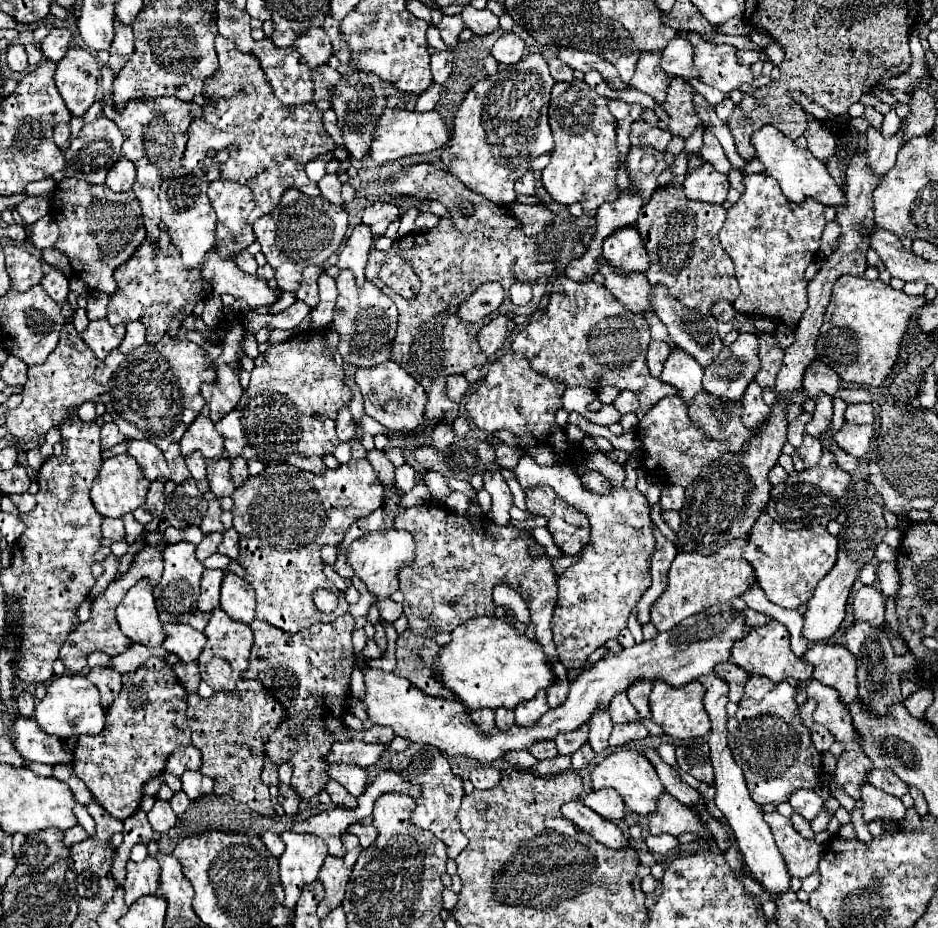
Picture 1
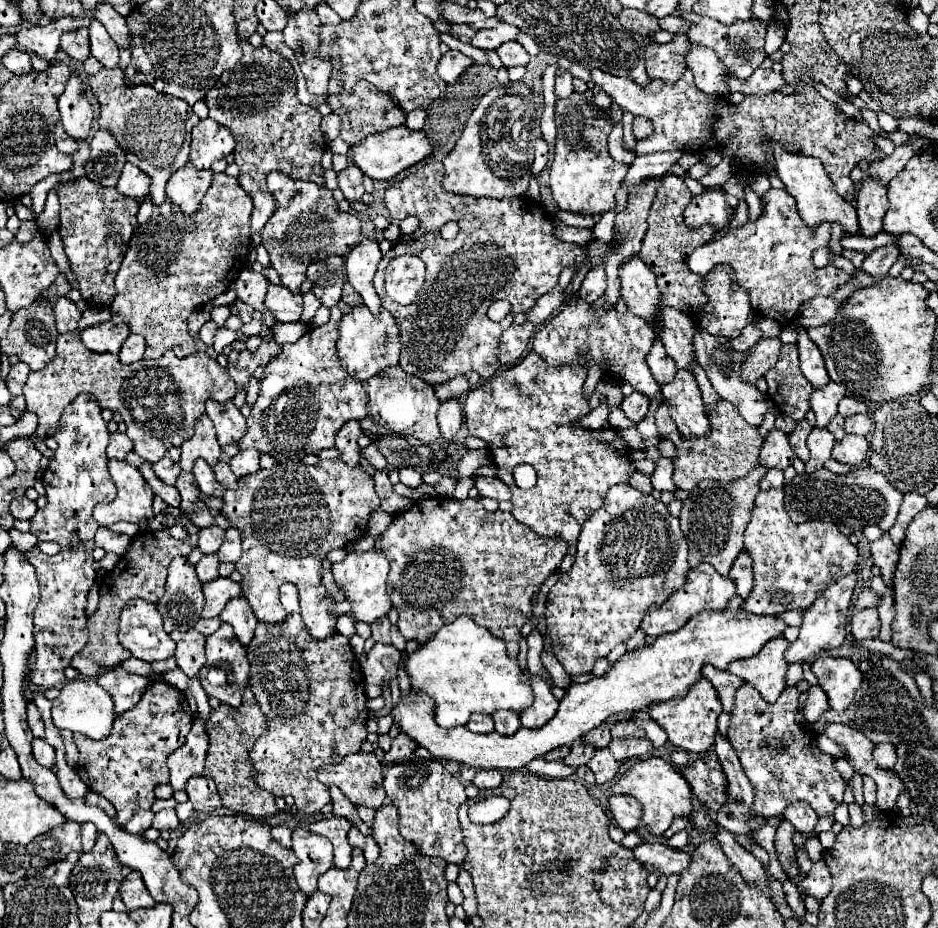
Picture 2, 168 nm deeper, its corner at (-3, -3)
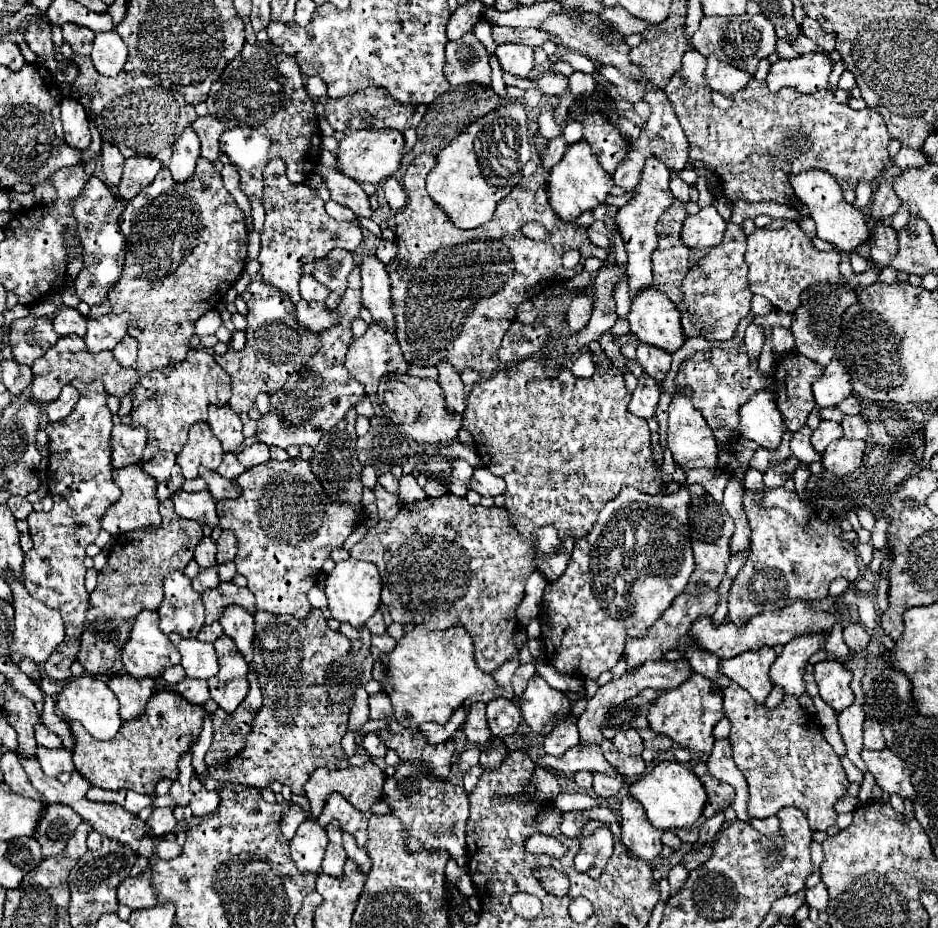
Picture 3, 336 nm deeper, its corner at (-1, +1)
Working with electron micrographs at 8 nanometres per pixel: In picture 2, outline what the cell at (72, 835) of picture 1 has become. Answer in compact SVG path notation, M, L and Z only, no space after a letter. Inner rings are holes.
M83 823L83 825L81 825L81 841L83 841L83 851L85 851L85 853L95 847L97 827L93 827L93 823Z

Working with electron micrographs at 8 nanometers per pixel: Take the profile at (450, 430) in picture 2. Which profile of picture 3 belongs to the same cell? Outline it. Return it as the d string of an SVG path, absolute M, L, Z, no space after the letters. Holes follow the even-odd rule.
M447 363L439 365L437 369L439 369L439 385L445 393L447 411L453 415L461 415L465 411L465 389L459 373L453 371L453 367L447 367Z

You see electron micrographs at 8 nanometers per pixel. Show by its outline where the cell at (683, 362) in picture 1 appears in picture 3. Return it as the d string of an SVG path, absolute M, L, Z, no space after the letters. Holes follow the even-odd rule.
M685 387L683 391L675 391L671 405L669 405L669 429L667 429L667 447L673 453L673 459L685 467L685 469L697 469L697 467L709 467L717 469L717 441L713 437L711 427L703 419L701 411L693 407L691 391Z

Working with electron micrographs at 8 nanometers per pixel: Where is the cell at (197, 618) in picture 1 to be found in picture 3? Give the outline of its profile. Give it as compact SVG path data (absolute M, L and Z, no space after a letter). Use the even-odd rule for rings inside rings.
M213 621L211 625L203 625L203 627L201 627L197 639L199 639L199 641L207 641L207 643L215 643L217 635L221 635L221 633L223 633L223 631L221 631L221 623L219 623L219 621Z

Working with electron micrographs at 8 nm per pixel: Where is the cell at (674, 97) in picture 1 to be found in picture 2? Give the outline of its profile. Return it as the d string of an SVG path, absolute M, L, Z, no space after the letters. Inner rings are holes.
M593 69L591 77L595 85L599 85L623 111L631 111L633 115L645 115L653 121L657 132L635 143L637 155L675 149L697 153L707 145L725 147L729 139L737 137L739 147L733 155L735 165L743 165L749 171L757 165L769 165L769 171L775 171L771 143L777 143L783 149L787 149L787 145L795 145L797 153L819 157L827 171L833 169L833 183L837 185L839 195L847 203L853 203L855 199L855 185L849 175L863 159L869 159L873 155L875 137L879 135L865 121L857 121L843 115L839 107L823 99L813 85L807 85L801 93L791 95L783 95L781 91L775 91L765 97L745 95L745 99L739 105L733 105L719 97L713 97L711 103L711 95L697 91L693 83L693 73L689 69L683 73L679 81L665 83L659 79L647 85L645 89L633 83L631 79L621 79L601 69ZM765 139L769 145L763 145Z

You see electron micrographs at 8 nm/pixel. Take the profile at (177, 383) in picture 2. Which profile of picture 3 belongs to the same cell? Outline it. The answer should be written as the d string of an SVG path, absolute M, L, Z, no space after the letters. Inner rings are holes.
M77 335L59 337L59 341L33 363L33 383L31 397L39 405L49 405L57 401L61 387L73 379L81 383L91 383L95 379L105 383L105 391L115 397L131 395L131 425L141 425L147 429L147 439L157 439L159 451L179 453L183 443L187 443L189 427L197 421L207 421L207 403L223 405L231 397L231 379L215 363L213 355L205 349L191 349L187 359L169 365L163 371L151 371L141 375L139 371L121 367L111 351L89 353L83 339Z

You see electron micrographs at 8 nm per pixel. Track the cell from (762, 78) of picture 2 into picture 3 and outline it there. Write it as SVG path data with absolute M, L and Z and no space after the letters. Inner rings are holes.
M807 53L797 59L779 59L771 65L767 87L777 93L781 87L797 87L801 93L815 93L827 87L833 63L823 53Z

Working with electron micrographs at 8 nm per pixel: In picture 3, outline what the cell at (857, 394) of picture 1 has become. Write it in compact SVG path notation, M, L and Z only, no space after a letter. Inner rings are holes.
M849 395L847 399L843 399L837 407L839 407L845 415L859 415L859 413L861 413L861 401L859 401L855 395Z

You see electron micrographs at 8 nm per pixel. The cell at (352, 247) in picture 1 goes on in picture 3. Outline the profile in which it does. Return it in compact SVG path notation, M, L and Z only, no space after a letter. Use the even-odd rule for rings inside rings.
M359 255L359 269L363 279L361 289L361 301L363 307L371 311L373 319L383 323L383 327L393 329L393 309L391 309L391 291L389 291L389 275L385 271L385 265L375 255Z

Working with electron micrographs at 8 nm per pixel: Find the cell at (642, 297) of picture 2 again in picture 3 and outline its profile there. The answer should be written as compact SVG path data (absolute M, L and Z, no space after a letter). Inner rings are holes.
M655 287L637 291L627 319L639 341L657 345L669 353L677 351L685 341L675 303Z

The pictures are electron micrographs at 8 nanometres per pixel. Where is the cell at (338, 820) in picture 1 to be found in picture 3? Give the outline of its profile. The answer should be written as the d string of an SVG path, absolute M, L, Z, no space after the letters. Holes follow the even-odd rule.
M329 823L325 827L325 831L329 837L329 845L327 845L327 853L325 853L321 871L327 875L333 875L333 877L343 877L343 865L347 859L347 855L343 851L343 843L341 843L343 831L339 829L339 825L333 825L333 823Z

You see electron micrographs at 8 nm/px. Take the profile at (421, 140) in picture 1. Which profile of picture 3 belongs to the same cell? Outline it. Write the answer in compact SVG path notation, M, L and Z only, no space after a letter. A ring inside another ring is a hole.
M359 129L353 135L347 135L345 139L339 141L339 151L337 151L337 161L339 161L339 171L359 183L373 183L379 185L387 177L399 171L401 161L405 155L405 137L403 133L389 129Z

